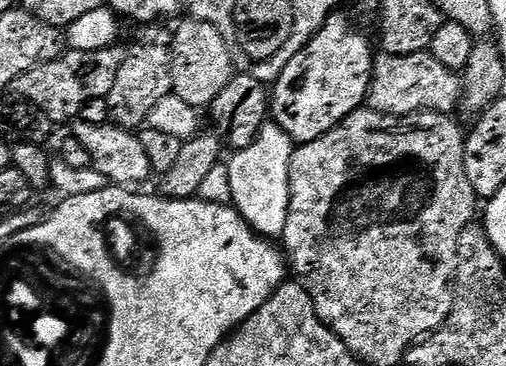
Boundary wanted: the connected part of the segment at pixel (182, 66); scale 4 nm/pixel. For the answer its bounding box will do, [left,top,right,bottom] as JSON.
[170,17,236,109]

